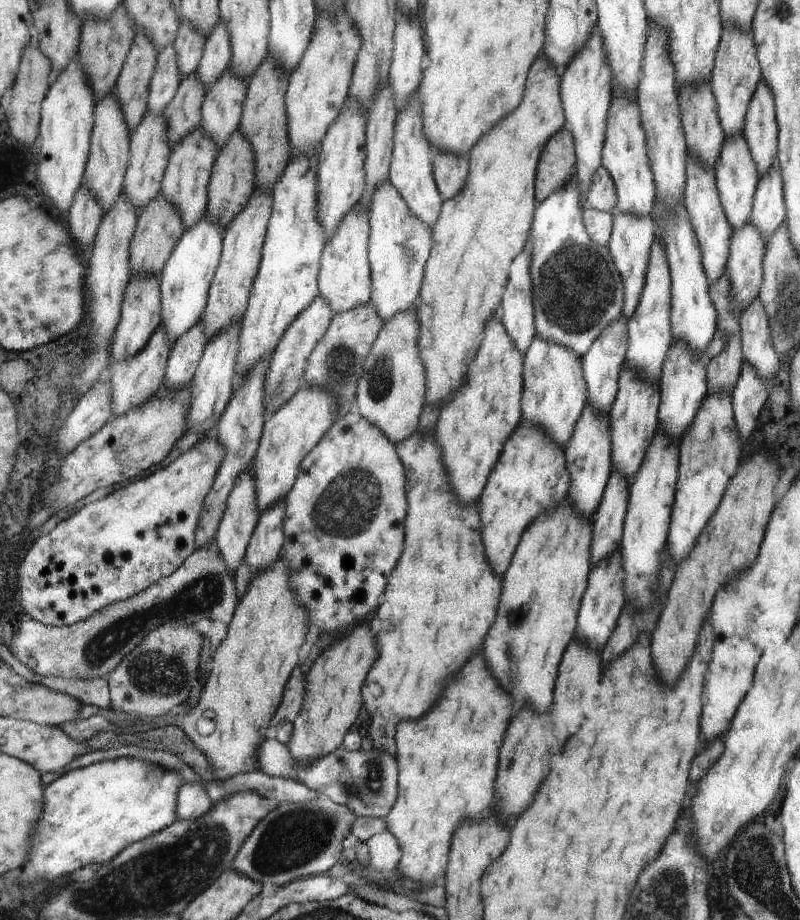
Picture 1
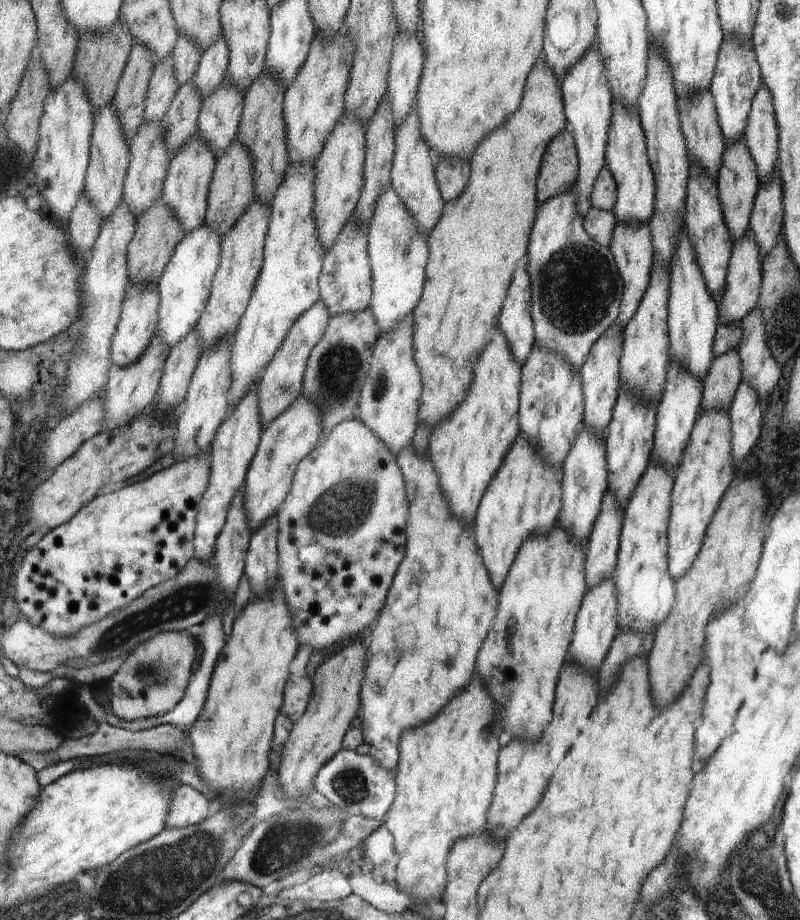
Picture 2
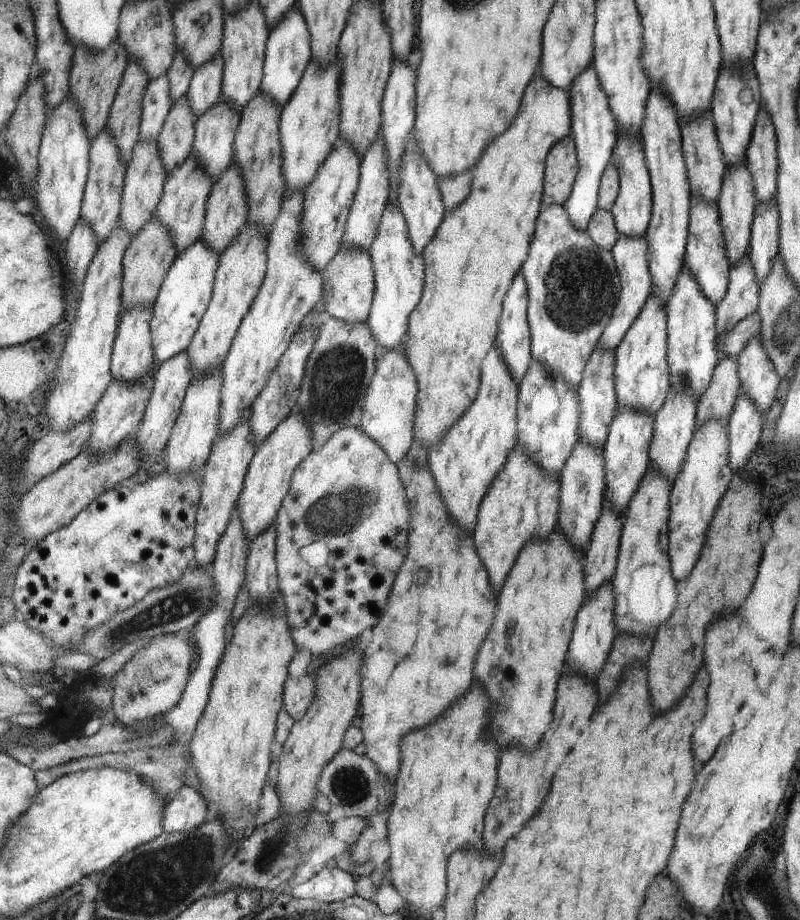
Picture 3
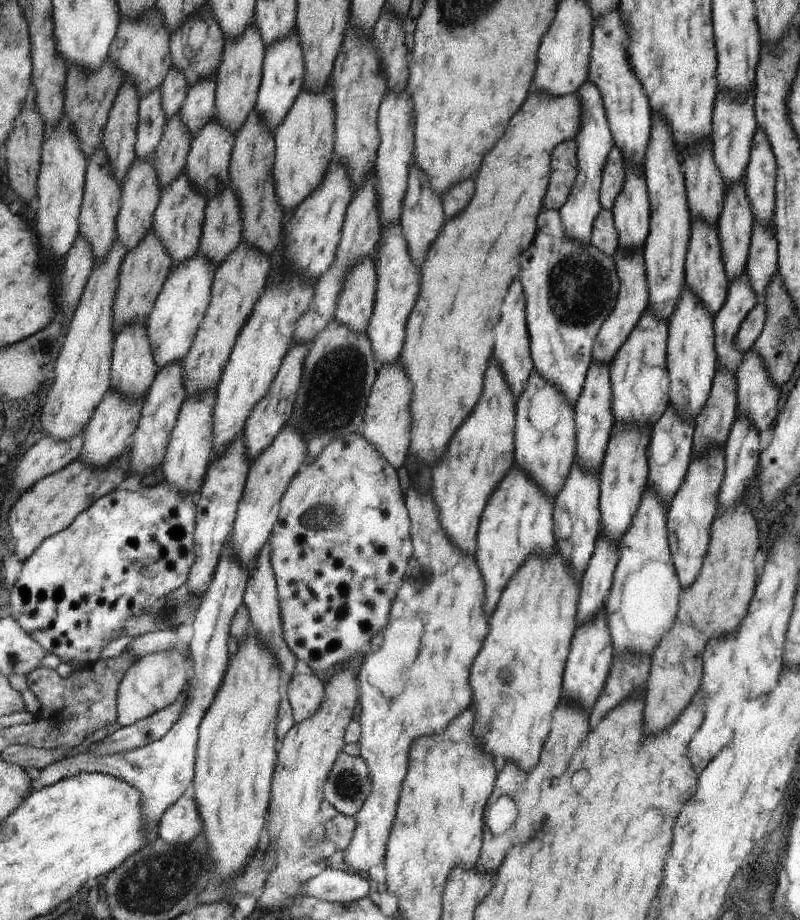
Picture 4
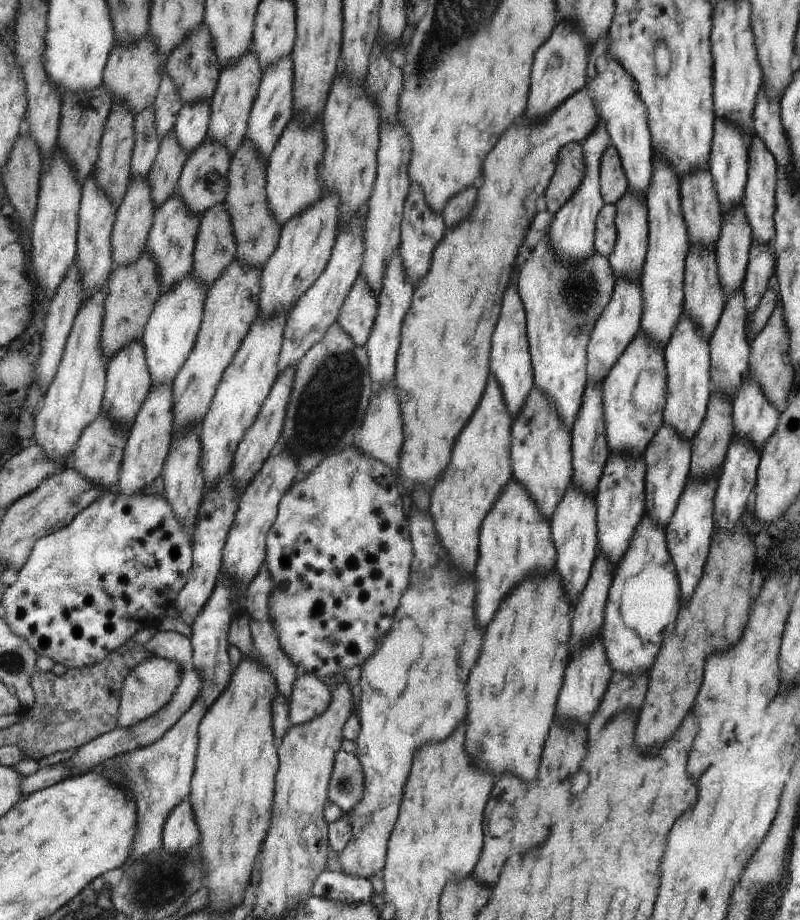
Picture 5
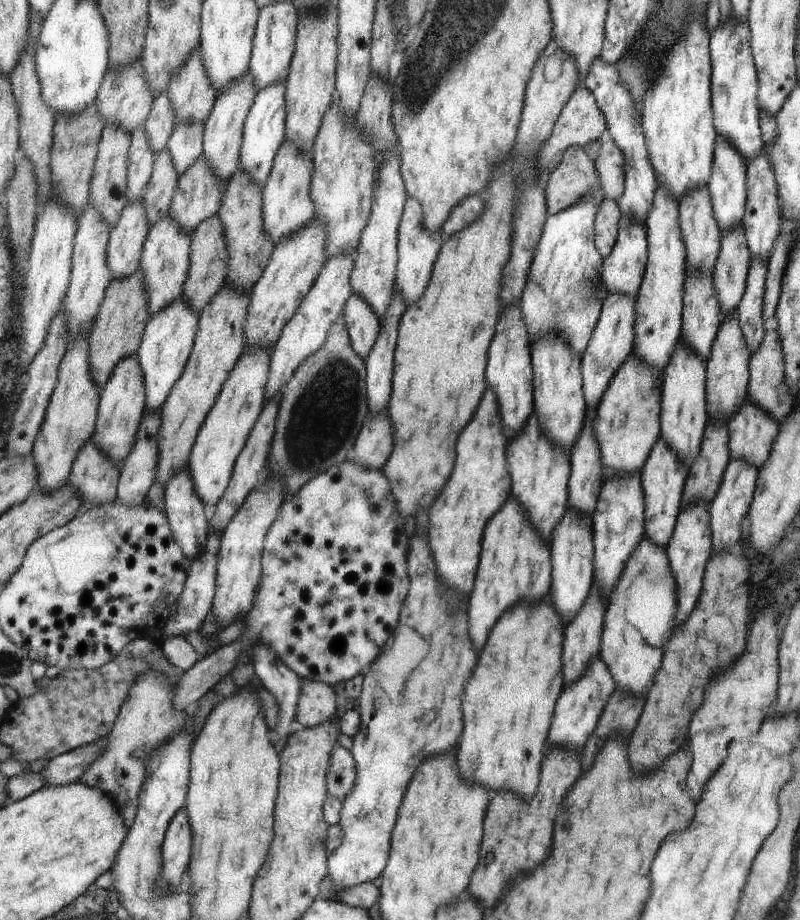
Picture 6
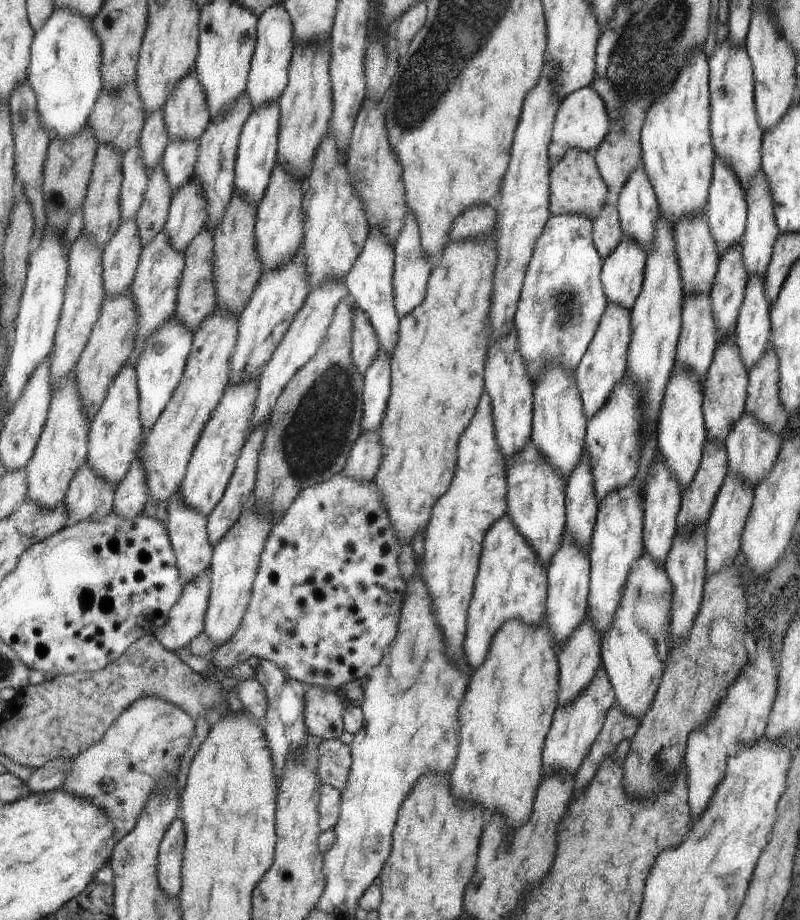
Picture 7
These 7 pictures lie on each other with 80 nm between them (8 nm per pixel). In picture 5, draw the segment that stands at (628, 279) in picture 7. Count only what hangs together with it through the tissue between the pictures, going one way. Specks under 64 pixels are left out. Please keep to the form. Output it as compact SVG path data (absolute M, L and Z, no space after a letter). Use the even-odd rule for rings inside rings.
M628 190L614 206L617 208L617 244L608 260L616 278L638 279L649 252L646 200L640 193Z

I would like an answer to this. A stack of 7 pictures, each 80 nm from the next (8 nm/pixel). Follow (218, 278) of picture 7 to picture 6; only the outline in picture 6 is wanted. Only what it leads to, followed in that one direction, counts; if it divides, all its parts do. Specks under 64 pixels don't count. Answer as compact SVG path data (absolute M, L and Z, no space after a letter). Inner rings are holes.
M240 160L236 174L226 184L224 202L217 215L225 231L229 256L229 276L226 284L241 293L251 292L257 280L268 268L276 244L265 233L264 188L242 168Z

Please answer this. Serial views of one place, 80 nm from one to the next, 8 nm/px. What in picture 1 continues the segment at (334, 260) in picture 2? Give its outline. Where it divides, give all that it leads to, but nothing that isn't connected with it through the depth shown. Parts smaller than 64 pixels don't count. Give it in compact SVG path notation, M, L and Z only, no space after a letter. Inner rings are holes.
M362 200L356 203L335 228L321 254L320 294L330 303L335 314L371 300L371 270L367 255L371 229L368 208Z

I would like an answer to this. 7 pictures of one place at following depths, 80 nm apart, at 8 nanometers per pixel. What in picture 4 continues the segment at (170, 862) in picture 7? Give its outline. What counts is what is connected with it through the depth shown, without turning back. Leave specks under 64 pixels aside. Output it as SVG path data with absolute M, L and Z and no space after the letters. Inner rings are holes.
M184 792L180 799L165 812L157 828L158 836L167 843L192 840L202 832L202 820L198 814L197 804L191 792Z

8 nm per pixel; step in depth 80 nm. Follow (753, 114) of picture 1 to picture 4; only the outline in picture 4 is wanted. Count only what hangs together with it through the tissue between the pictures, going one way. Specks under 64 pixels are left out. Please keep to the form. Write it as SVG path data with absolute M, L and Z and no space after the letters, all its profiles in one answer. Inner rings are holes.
M757 127L752 139L744 184L759 223L772 224L775 209L777 164L765 130Z

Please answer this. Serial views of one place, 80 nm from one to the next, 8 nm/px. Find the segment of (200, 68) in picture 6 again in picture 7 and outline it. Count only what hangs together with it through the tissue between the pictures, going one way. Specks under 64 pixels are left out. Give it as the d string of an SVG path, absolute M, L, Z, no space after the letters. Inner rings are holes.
M195 68L177 82L163 104L163 110L170 140L198 139L204 134L211 120L211 112Z

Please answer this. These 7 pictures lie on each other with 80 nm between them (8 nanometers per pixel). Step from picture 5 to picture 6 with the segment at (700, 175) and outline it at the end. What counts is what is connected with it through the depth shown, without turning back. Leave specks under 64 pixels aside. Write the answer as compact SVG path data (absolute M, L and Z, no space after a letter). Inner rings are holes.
M708 186L694 188L679 202L681 235L684 237L685 248L688 249L689 267L692 273L714 271L724 236L713 215L713 203L707 188Z

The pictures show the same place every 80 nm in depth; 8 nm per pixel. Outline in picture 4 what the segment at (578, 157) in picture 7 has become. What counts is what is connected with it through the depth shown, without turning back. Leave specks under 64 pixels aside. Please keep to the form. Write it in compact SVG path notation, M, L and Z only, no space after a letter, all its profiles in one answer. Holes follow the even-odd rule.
M567 140L557 144L551 156L551 179L543 200L543 210L559 210L568 199L573 184L579 175L577 141Z

